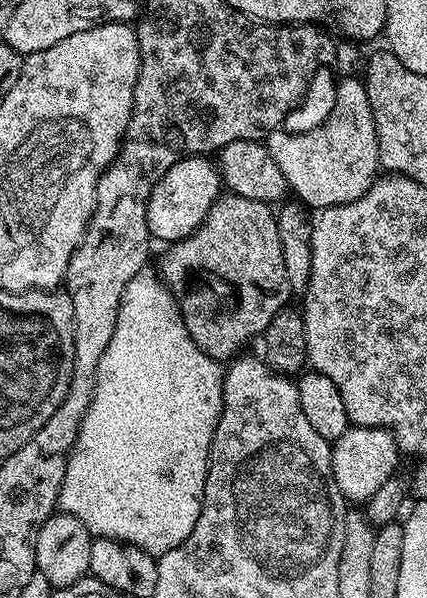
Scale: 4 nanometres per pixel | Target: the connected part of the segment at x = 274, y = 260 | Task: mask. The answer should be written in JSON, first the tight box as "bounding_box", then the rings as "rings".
{"bounding_box":[158,194,294,362],"rings":[[[221,194],[210,206],[206,218],[187,236],[187,238],[169,243],[165,248],[168,249],[165,250],[164,257],[160,260],[158,275],[160,279],[167,284],[172,292],[172,296],[176,299],[176,305],[180,308],[180,316],[184,320],[184,325],[192,341],[194,341],[207,356],[212,356],[214,359],[221,362],[227,361],[230,357],[233,357],[236,354],[234,352],[242,347],[247,340],[254,339],[255,341],[257,337],[264,333],[270,324],[270,320],[291,301],[288,299],[293,299],[294,293],[287,284],[285,263],[282,258],[282,243],[279,242],[278,226],[276,225],[273,209],[269,207],[269,205],[258,202],[254,198],[242,198],[241,196],[233,196],[231,194]]]}

